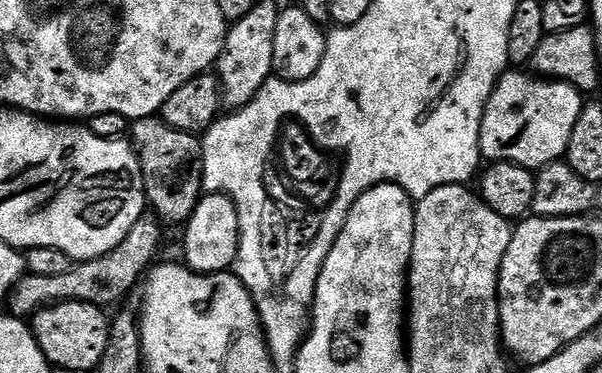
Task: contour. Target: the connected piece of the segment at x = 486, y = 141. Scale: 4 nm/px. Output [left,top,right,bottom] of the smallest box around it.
[480,69,584,172]

